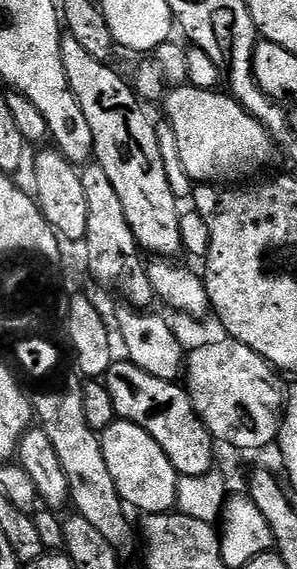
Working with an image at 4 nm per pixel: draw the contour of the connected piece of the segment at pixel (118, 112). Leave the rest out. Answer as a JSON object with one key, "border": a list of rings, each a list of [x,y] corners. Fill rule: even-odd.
{"border":[[[69,33],[63,34],[61,44],[61,60],[65,64],[65,76],[69,80],[71,90],[77,96],[77,104],[81,104],[81,112],[85,112],[85,120],[89,120],[89,128],[93,132],[95,141],[94,161],[109,176],[117,197],[121,200],[121,208],[125,208],[125,220],[129,220],[129,228],[133,228],[135,241],[144,251],[152,250],[155,256],[174,259],[175,253],[183,250],[181,240],[180,199],[176,198],[173,188],[169,184],[169,176],[165,176],[165,160],[161,160],[161,148],[155,131],[156,123],[147,119],[147,114],[139,110],[141,99],[133,89],[132,83],[127,82],[114,70],[114,65],[93,60],[77,40]]]}

